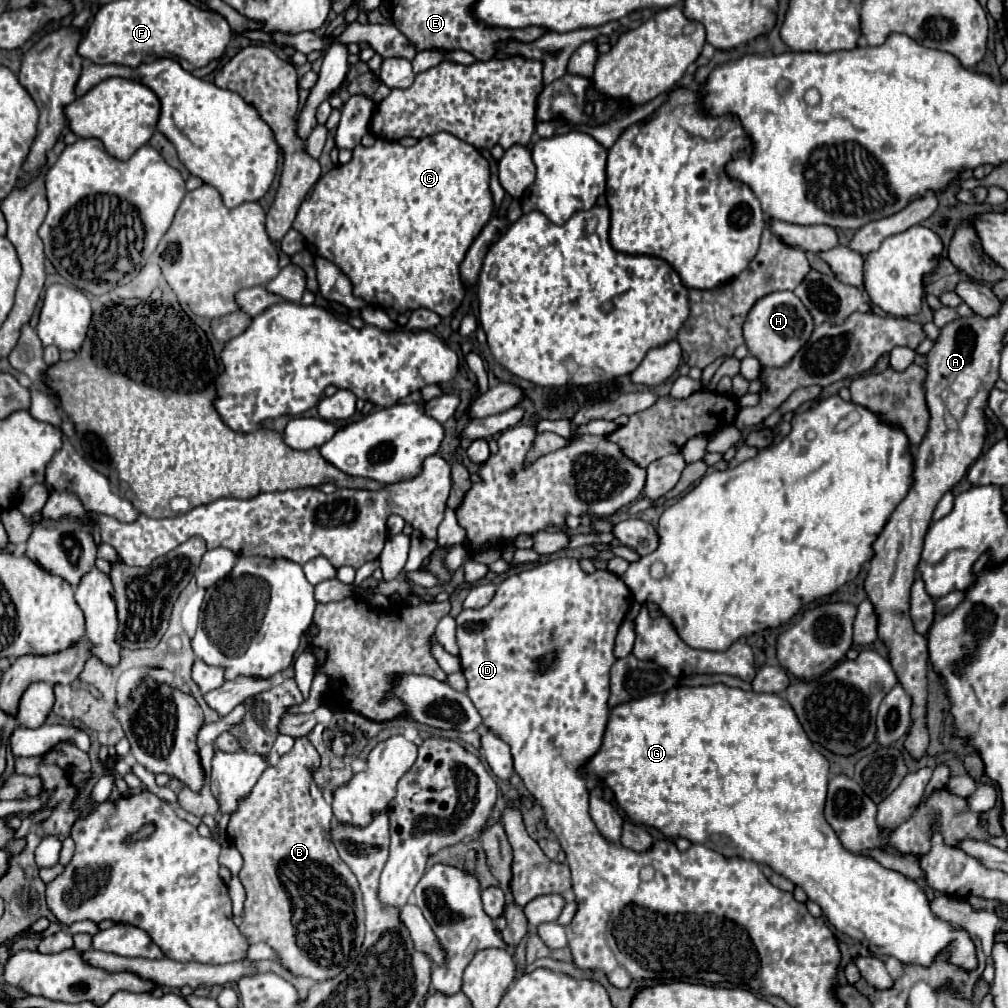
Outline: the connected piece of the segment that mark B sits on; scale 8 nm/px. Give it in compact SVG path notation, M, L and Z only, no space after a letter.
M278 735L272 747L272 759L278 757L280 761L268 767L268 761L256 753L216 751L212 759L210 789L218 799L220 811L232 815L228 821L228 839L244 857L244 867L238 875L246 889L244 919L240 925L244 939L248 943L262 941L270 945L276 951L280 963L292 975L320 981L326 977L336 977L350 963L352 955L358 955L360 951L360 945L364 941L362 893L358 889L356 875L350 871L350 867L346 867L346 863L342 863L342 857L338 855L334 843L330 843L332 807L322 797L322 791L314 785L310 773L320 763L316 749L304 737L298 737L294 743L290 735Z

